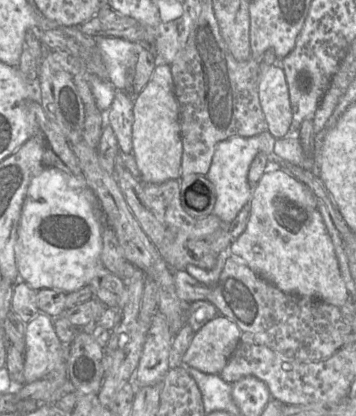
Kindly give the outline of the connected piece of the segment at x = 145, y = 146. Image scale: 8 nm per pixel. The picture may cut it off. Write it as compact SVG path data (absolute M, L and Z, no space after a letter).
M158 62L144 89L135 96L133 155L143 183L180 179L183 146L180 135L179 105L174 93L170 64Z

